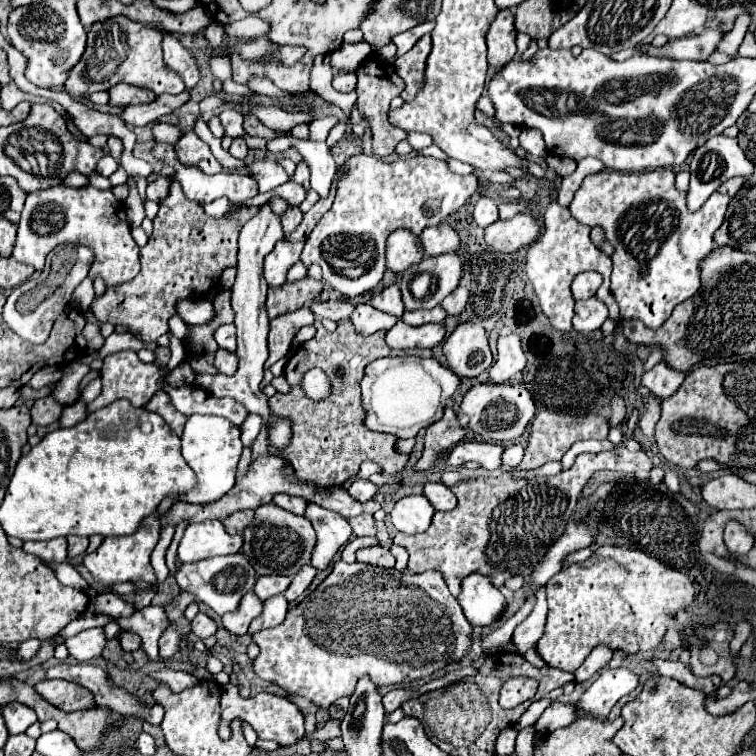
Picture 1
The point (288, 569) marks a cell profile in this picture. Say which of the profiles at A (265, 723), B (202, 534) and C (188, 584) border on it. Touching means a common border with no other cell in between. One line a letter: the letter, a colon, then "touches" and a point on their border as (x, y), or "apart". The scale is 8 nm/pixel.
A: apart
B: touches (242, 543)
C: touches (250, 564)

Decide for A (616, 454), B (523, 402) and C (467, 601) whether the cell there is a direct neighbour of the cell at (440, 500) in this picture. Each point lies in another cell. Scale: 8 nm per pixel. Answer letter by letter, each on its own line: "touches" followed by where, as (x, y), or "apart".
A: touches (456, 501)
B: apart
C: apart

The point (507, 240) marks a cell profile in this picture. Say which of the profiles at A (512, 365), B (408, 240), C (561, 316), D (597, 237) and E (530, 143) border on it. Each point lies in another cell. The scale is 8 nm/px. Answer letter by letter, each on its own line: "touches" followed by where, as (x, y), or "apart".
A: apart
B: apart
C: touches (536, 237)
D: apart
E: apart

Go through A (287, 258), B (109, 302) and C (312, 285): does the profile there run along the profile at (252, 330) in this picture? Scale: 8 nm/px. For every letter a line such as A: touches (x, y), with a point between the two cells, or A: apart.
A: touches (263, 262)
B: touches (239, 234)
C: touches (265, 304)

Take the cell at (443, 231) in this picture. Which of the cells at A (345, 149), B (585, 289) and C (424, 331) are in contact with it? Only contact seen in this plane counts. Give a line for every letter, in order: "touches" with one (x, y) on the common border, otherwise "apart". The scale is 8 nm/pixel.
A: apart
B: apart
C: apart

